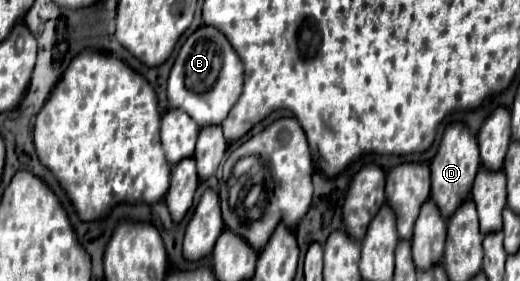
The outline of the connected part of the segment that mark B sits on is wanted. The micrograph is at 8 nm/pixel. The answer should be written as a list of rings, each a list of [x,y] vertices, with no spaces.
[[[213,26],[197,28],[181,46],[167,80],[169,106],[187,112],[201,128],[221,124],[243,88],[243,64],[223,32]]]

